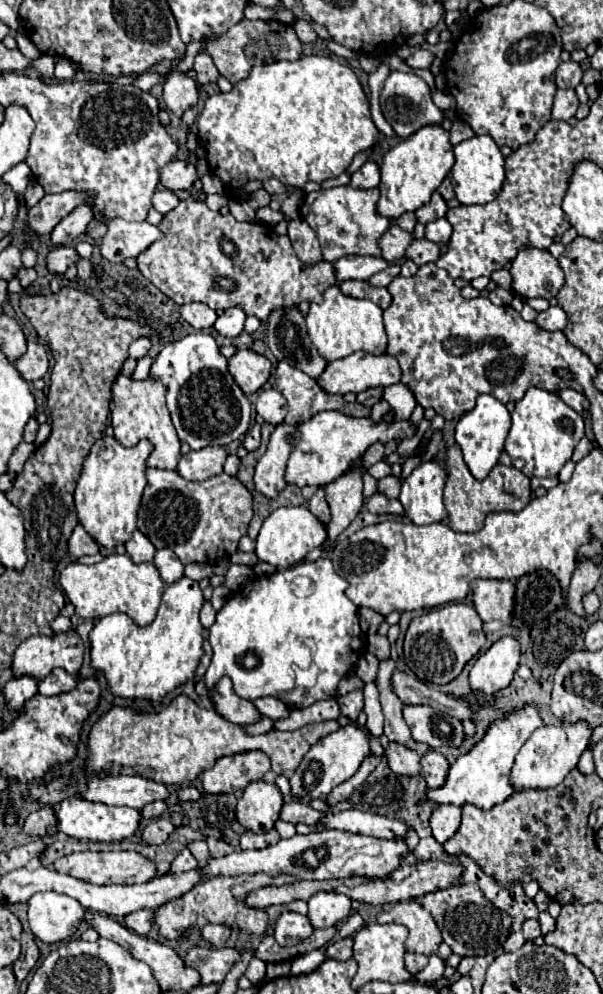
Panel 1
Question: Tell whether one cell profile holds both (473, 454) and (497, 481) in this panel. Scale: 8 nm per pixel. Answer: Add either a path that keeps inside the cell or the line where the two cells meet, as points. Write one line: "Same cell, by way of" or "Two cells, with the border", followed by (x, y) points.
Two cells, with the border (453, 442), (460, 447), (465, 463), (476, 480), (485, 480), (492, 471), (492, 468), (499, 463)

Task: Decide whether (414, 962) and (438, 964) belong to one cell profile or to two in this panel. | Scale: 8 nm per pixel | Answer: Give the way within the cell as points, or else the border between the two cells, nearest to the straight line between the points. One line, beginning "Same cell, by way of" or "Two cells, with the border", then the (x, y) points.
Two cells, with the border (414, 975), (424, 970), (424, 968), (426, 968), (429, 962), (429, 957)

